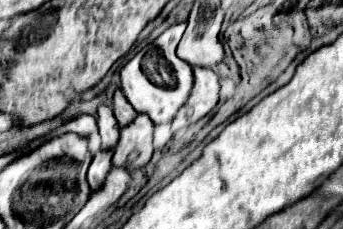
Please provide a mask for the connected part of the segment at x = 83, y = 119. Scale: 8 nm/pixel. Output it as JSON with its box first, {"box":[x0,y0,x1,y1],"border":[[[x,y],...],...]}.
{"box":[53,114,97,136],"border":[[[81,114],[81,116],[77,116],[77,118],[69,120],[67,124],[63,124],[61,128],[57,128],[53,134],[77,132],[77,134],[81,134],[81,136],[89,136],[89,134],[91,134],[91,132],[95,132],[95,130],[97,130],[97,122],[95,122],[95,118],[93,118],[93,116],[89,116],[89,114]]]}

